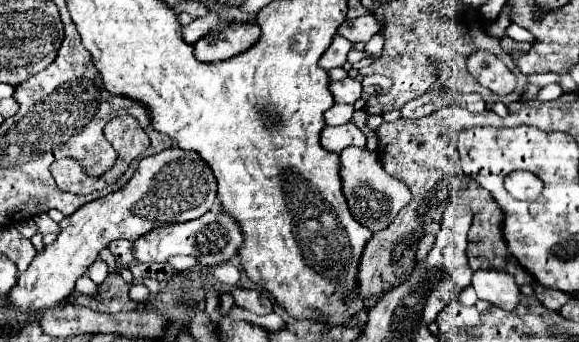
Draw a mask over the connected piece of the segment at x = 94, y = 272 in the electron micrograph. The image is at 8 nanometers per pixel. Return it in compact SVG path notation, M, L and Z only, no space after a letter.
M98 258L87 270L87 275L90 279L100 285L108 275L108 265Z

